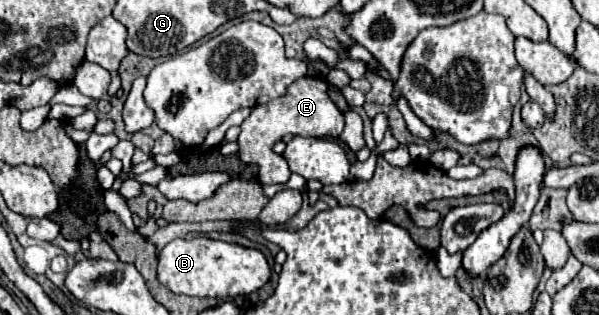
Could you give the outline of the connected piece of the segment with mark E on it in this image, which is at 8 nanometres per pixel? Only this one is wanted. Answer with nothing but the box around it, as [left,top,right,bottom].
[239,77,345,185]

